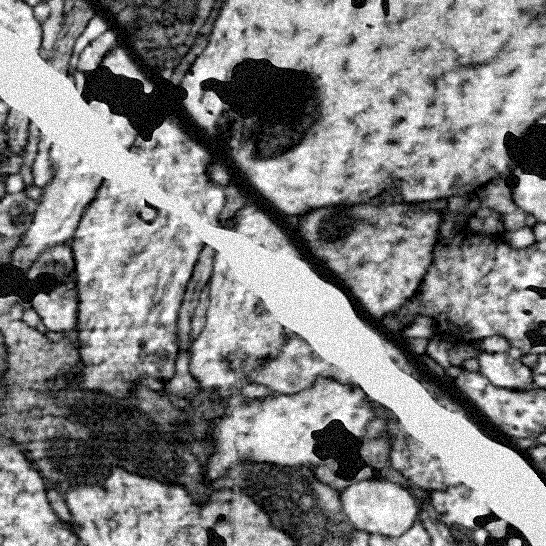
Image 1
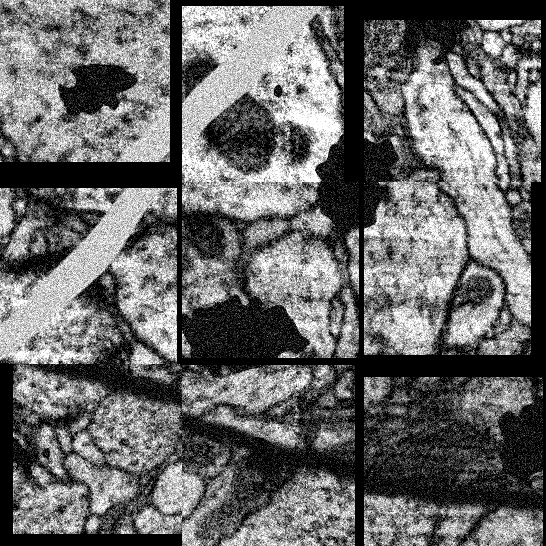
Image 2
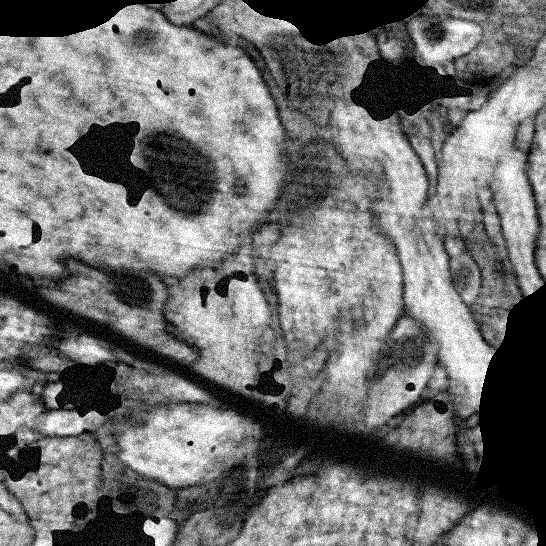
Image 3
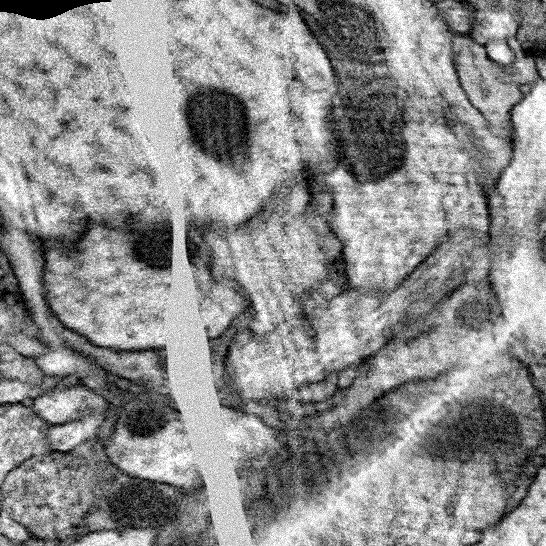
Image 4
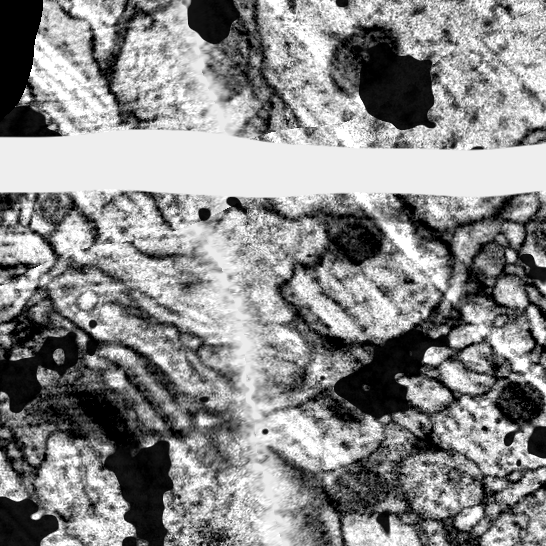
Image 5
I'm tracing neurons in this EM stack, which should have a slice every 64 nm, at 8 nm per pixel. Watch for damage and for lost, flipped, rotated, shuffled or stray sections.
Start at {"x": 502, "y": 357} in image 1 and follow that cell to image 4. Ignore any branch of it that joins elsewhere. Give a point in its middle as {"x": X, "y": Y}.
{"x": 5, "y": 391}

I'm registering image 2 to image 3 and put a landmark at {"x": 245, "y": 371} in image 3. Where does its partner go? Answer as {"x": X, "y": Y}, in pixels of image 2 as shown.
{"x": 315, "y": 325}

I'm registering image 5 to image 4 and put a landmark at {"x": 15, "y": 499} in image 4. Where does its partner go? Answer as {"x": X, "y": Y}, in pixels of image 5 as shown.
{"x": 466, "y": 486}

